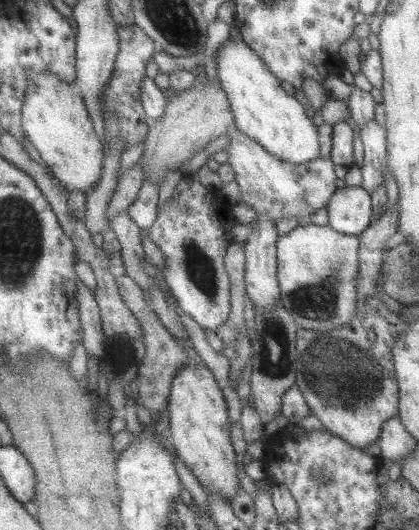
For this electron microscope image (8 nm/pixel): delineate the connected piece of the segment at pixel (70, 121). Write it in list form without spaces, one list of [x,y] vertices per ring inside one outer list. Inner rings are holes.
[[[45,71],[29,86],[25,98],[24,131],[41,159],[68,191],[90,193],[105,173],[104,142],[99,138],[83,95],[74,95],[72,84]]]

